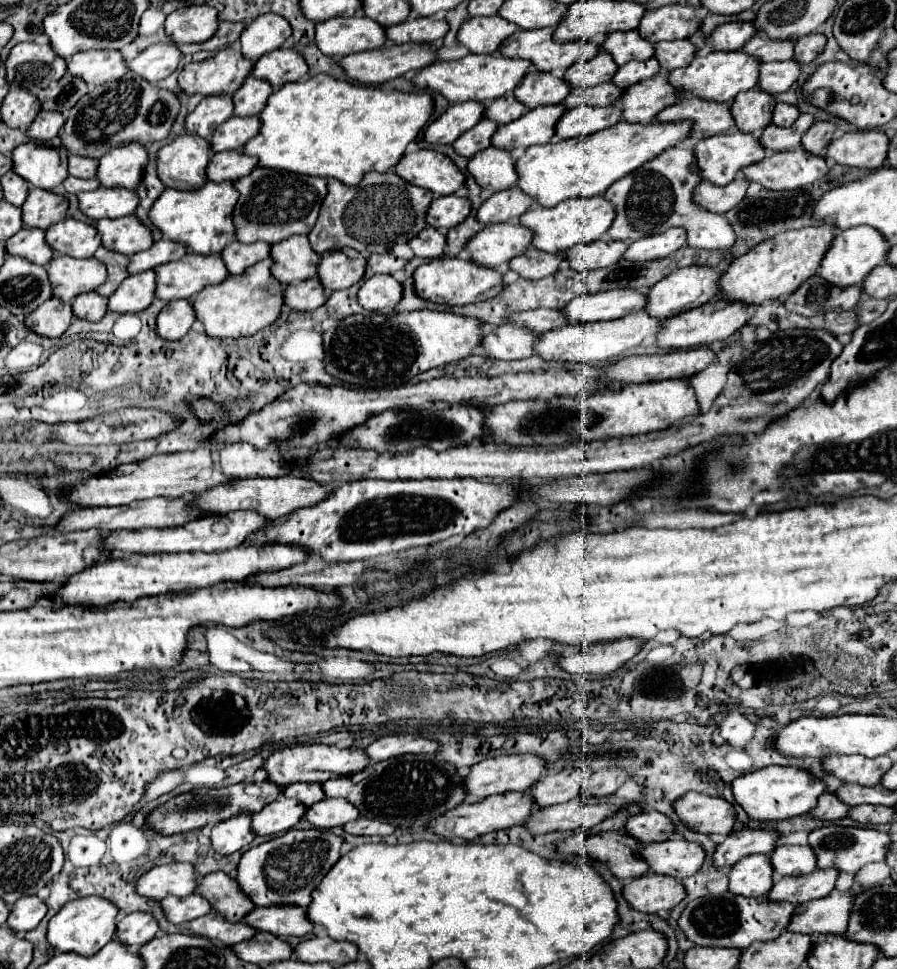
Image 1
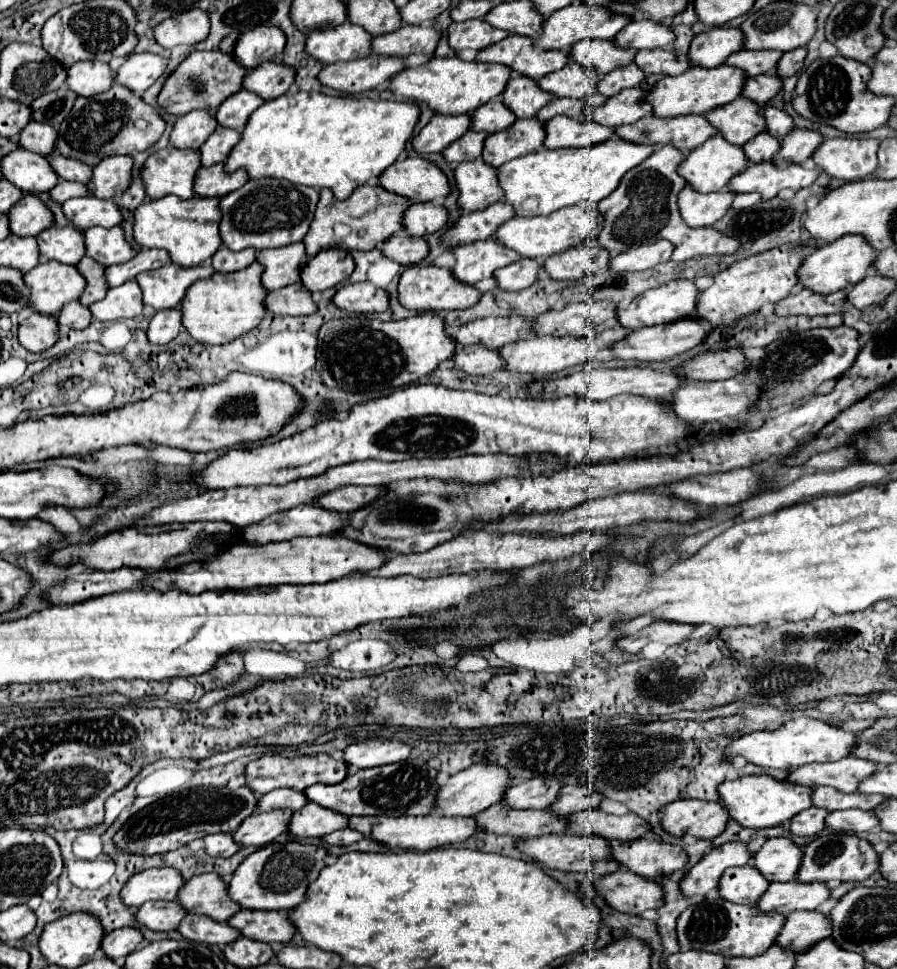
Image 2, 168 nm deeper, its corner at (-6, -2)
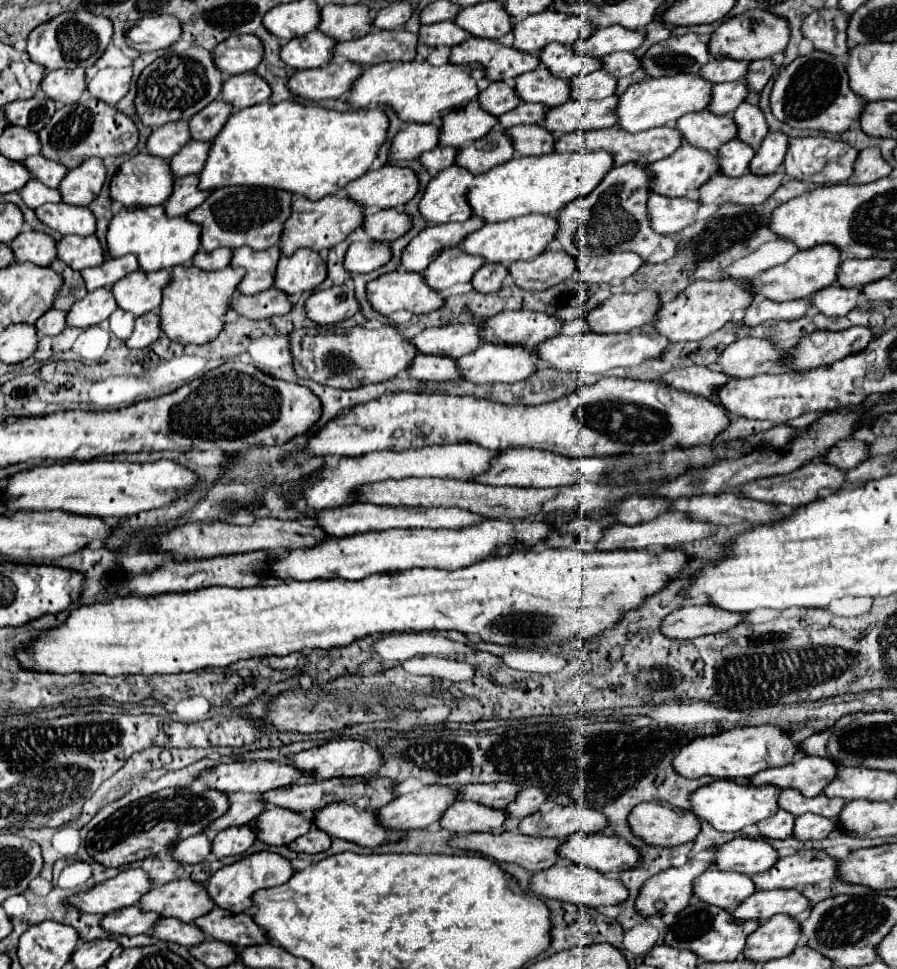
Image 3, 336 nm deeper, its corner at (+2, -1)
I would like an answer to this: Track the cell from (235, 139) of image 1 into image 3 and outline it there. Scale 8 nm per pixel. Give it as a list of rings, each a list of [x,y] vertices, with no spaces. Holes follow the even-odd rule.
[[[188,142],[188,146],[184,146],[178,154],[168,160],[172,176],[182,178],[190,174],[200,174],[204,158],[208,158],[208,146],[210,142]]]

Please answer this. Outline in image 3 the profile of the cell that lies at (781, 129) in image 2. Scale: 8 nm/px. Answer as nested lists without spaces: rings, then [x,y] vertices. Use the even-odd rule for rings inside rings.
[[[742,102],[734,110],[734,122],[738,126],[736,140],[752,146],[754,150],[762,144],[764,136],[768,134],[768,124],[764,120],[764,114],[760,112],[758,106],[752,106],[748,102]]]

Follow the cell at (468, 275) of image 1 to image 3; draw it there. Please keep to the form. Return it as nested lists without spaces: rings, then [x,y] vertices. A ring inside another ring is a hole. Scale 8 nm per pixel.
[[[394,270],[368,282],[366,298],[382,316],[392,316],[398,310],[428,314],[444,302],[438,292],[424,286],[424,278],[420,278],[420,274],[410,274],[406,270]]]

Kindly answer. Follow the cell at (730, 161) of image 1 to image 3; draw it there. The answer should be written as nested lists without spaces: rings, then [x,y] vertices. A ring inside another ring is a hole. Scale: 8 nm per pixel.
[[[682,144],[672,156],[654,162],[648,168],[652,180],[648,190],[668,198],[686,196],[706,182],[714,172],[718,172],[716,156],[712,152],[696,150],[694,146]]]

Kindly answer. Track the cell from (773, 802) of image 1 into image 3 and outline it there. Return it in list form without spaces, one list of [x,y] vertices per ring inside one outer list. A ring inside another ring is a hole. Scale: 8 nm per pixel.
[[[714,780],[698,788],[688,800],[690,800],[690,810],[696,814],[696,818],[712,824],[716,830],[722,830],[722,832],[738,832],[748,824],[756,824],[776,814],[778,794],[780,794],[780,788],[776,786],[752,786],[752,784],[740,786],[732,780]]]

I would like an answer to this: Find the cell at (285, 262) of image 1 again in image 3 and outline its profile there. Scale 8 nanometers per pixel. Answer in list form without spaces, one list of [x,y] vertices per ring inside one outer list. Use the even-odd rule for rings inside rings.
[[[272,246],[268,250],[256,252],[248,248],[238,248],[232,252],[232,262],[230,266],[240,266],[246,270],[242,282],[238,284],[240,294],[258,294],[268,290],[274,284],[274,274],[276,274],[276,262],[280,258],[278,246]]]

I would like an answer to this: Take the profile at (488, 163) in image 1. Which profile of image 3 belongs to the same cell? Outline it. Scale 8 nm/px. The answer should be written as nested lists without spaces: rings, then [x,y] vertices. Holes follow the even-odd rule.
[[[450,166],[436,174],[422,192],[418,210],[426,222],[464,222],[472,216],[468,202],[464,202],[464,190],[472,182],[472,174],[460,166]]]

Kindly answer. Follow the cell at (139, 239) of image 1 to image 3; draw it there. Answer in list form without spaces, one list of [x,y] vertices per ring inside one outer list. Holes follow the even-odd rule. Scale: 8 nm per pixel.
[[[94,234],[88,238],[64,236],[56,244],[56,252],[58,260],[62,260],[72,270],[84,270],[90,266],[100,266],[100,262],[104,262],[104,250]]]

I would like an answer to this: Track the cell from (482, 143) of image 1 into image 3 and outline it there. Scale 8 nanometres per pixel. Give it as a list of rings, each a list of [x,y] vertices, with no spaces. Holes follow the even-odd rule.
[[[434,148],[430,152],[424,152],[418,160],[420,164],[430,172],[430,176],[434,176],[440,170],[446,170],[454,164],[456,158],[456,148]]]

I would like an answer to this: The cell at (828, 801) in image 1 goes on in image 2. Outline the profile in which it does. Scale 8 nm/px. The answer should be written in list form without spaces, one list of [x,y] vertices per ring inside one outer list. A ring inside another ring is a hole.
[[[810,807],[808,811],[802,811],[796,815],[796,819],[790,821],[790,831],[794,835],[818,835],[826,825],[828,811],[822,807]]]

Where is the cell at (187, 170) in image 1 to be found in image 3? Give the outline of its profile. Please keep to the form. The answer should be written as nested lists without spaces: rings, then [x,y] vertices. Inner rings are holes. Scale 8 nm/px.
[[[138,154],[130,160],[126,160],[118,172],[110,180],[110,198],[114,202],[120,202],[122,206],[158,206],[168,200],[168,194],[172,194],[172,174],[168,174],[168,164],[162,158],[156,158],[152,154]]]

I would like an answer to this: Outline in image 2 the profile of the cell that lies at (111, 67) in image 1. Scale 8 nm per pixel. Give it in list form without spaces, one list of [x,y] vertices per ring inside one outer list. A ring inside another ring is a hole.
[[[78,61],[68,69],[68,87],[78,95],[96,95],[114,85],[114,73],[104,61]]]

